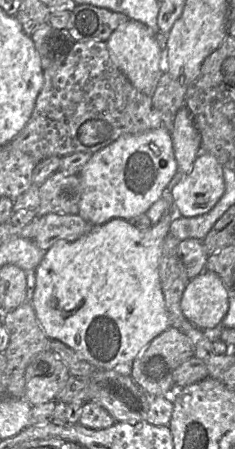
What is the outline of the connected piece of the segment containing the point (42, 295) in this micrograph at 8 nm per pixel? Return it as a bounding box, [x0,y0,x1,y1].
[31,106,202,371]

